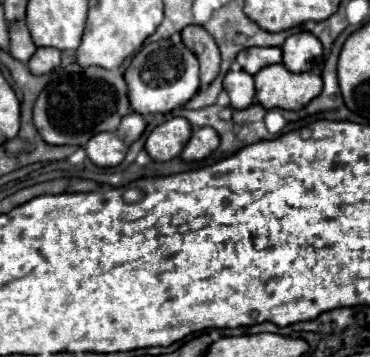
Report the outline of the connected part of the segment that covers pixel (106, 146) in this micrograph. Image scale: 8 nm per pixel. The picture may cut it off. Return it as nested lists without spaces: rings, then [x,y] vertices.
[[[100,132],[98,136],[92,136],[90,142],[86,144],[88,158],[100,168],[118,166],[124,160],[126,150],[128,146],[116,134],[110,132]]]

